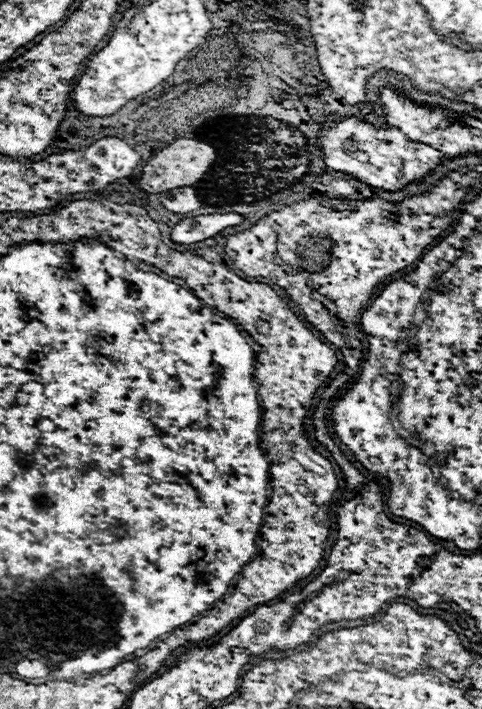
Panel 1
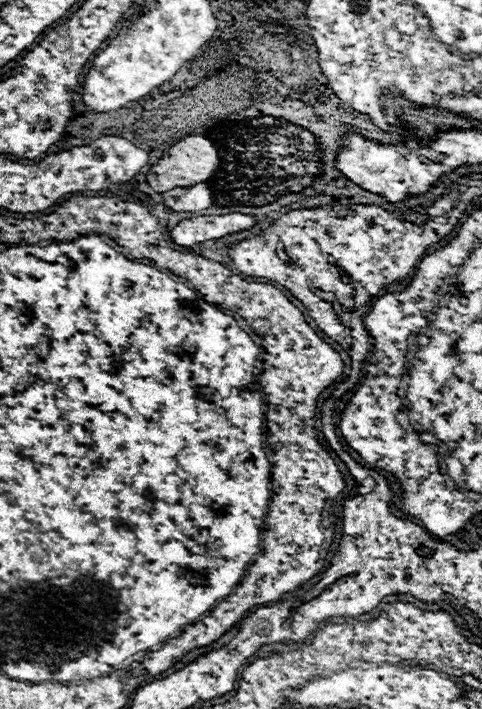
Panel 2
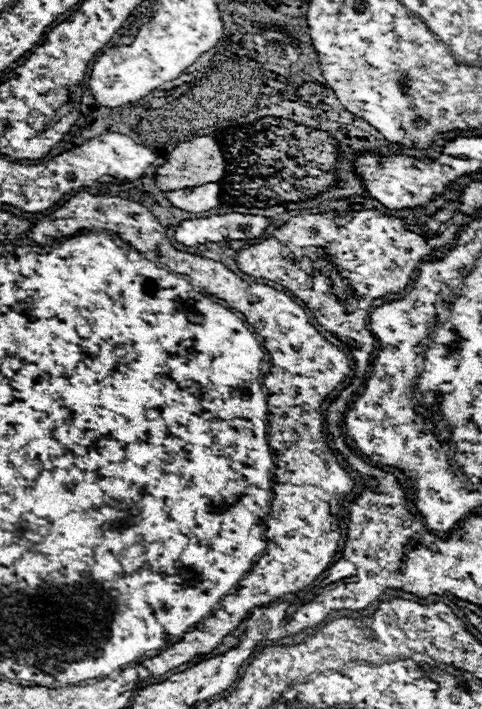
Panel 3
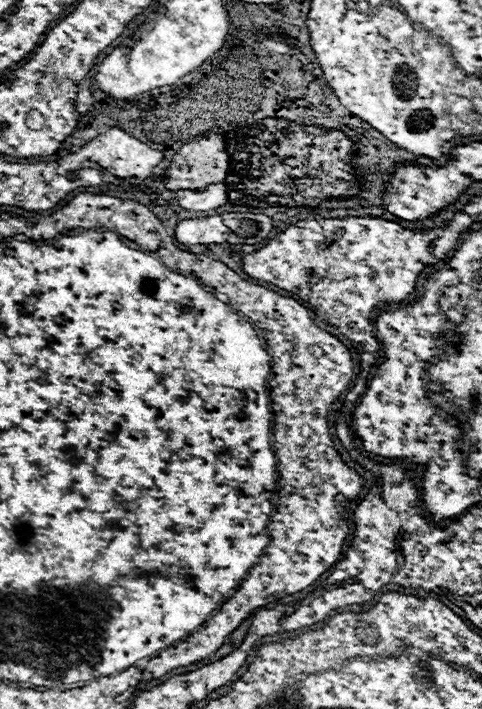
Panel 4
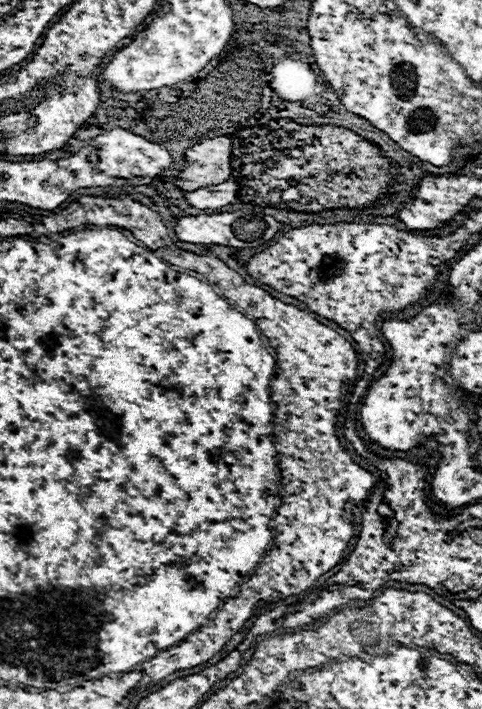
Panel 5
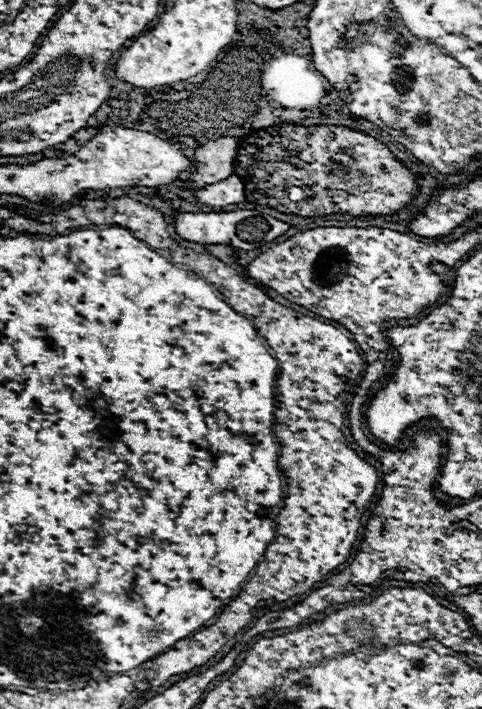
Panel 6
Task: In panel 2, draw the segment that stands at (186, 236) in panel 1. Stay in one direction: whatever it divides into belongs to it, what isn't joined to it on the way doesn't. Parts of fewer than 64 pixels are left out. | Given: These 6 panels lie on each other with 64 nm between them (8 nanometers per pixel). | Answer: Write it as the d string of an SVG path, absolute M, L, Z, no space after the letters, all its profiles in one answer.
M224 214L224 216L198 216L190 220L182 220L172 230L172 240L180 246L192 246L198 242L206 242L212 236L222 238L226 234L236 234L256 226L256 218L250 214Z

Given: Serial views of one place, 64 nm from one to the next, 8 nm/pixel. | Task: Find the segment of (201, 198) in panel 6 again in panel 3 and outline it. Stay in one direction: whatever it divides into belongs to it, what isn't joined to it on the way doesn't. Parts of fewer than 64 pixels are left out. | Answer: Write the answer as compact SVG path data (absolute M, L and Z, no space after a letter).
M202 184L198 188L186 190L172 190L168 192L168 200L186 212L204 212L216 208L220 204L220 186L218 184Z

